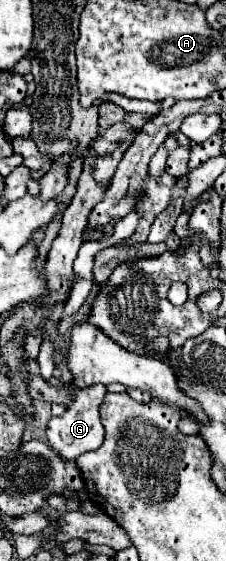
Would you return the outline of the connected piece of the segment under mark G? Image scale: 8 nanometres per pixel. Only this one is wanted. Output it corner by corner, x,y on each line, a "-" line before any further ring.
96,383
94,387
86,387
80,389
76,393
76,401
72,407
68,407
68,411
62,417
52,417
48,421
46,427
46,435
48,435
48,443
64,457
64,459
76,459
78,455
86,453
86,451
94,451
102,445
104,441
104,427
100,423
100,411
98,407
102,405
102,399
106,395
106,385

